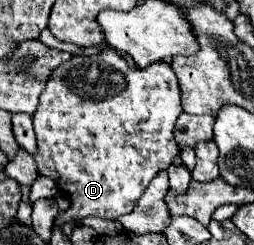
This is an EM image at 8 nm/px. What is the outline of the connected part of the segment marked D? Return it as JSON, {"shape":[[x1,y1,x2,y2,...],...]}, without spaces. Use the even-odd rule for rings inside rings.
{"shape":[[104,48,94,56,72,56,72,60,54,68,32,118,38,142,34,154,38,174,52,178,72,200,70,208,58,216,60,222,64,224,66,220,86,216,114,220,122,214,130,214,152,178,160,170,166,170,180,154,174,138,174,124,180,114,178,80,174,70,164,62,136,68,128,66,114,48]]}

